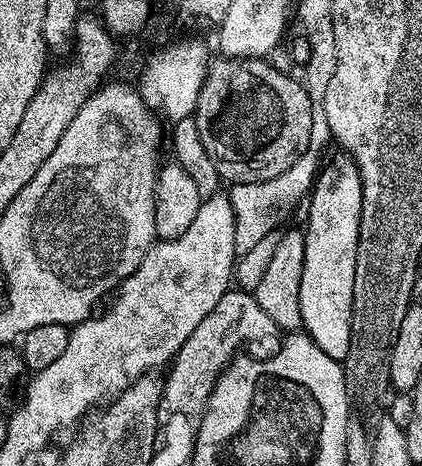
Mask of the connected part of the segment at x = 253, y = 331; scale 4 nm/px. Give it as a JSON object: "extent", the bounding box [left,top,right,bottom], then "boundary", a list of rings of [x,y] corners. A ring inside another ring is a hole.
{"extent":[159,288,282,443],"boundary":[[[240,288],[228,289],[197,329],[189,334],[169,364],[159,403],[160,427],[171,424],[171,420],[183,420],[183,424],[191,424],[191,440],[195,443],[200,418],[207,408],[216,379],[242,349],[240,347],[249,344],[259,350],[262,357],[275,356],[280,350],[282,337],[282,330],[259,306],[254,293]]]}

